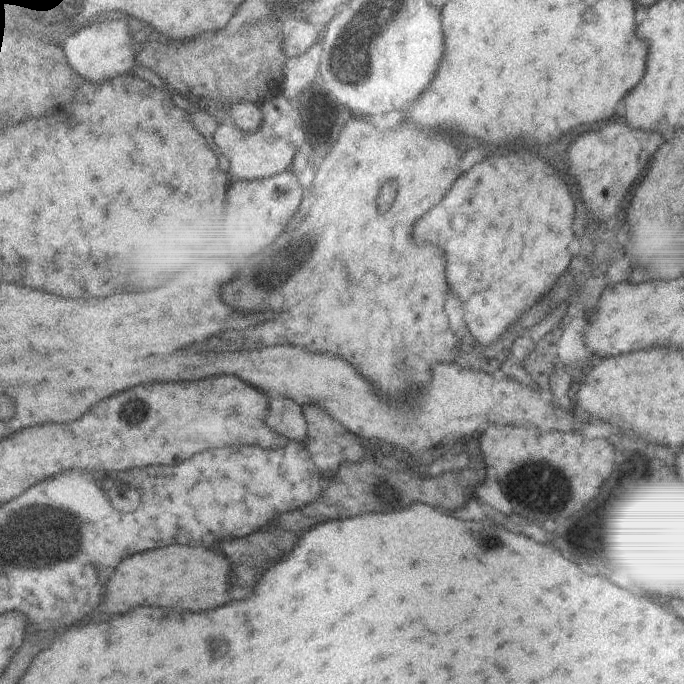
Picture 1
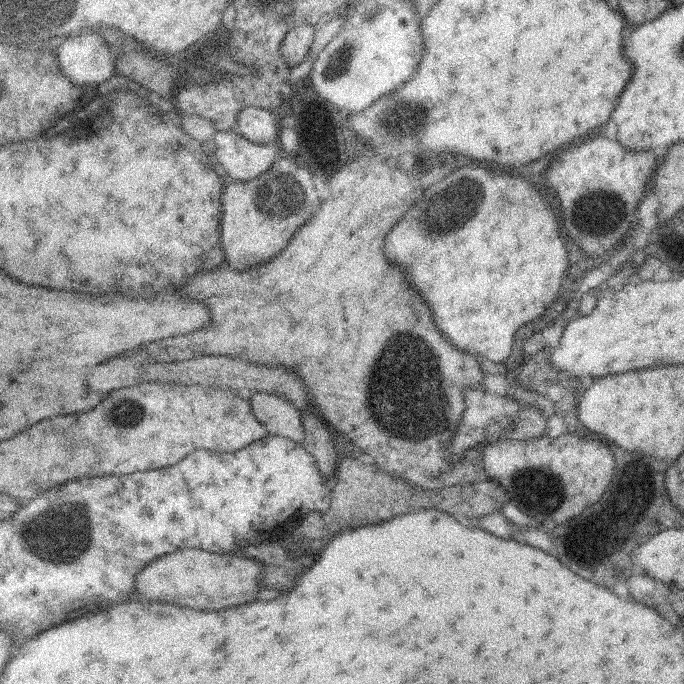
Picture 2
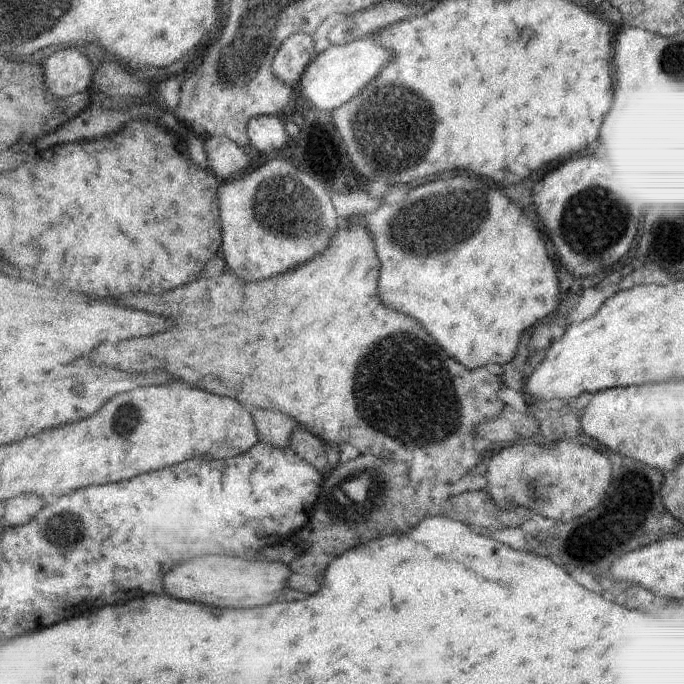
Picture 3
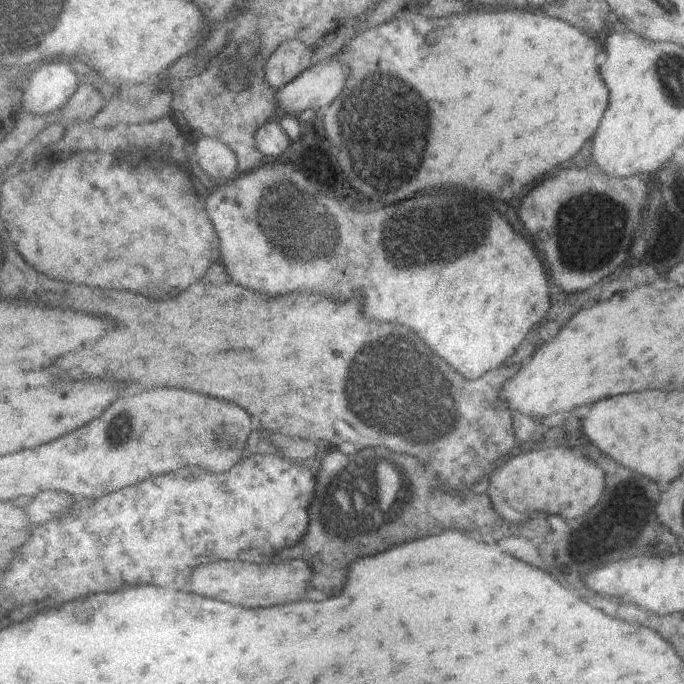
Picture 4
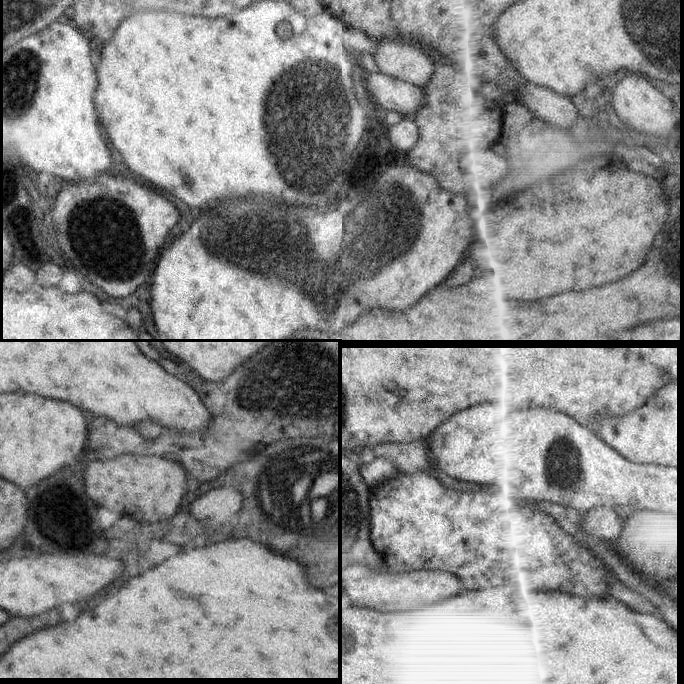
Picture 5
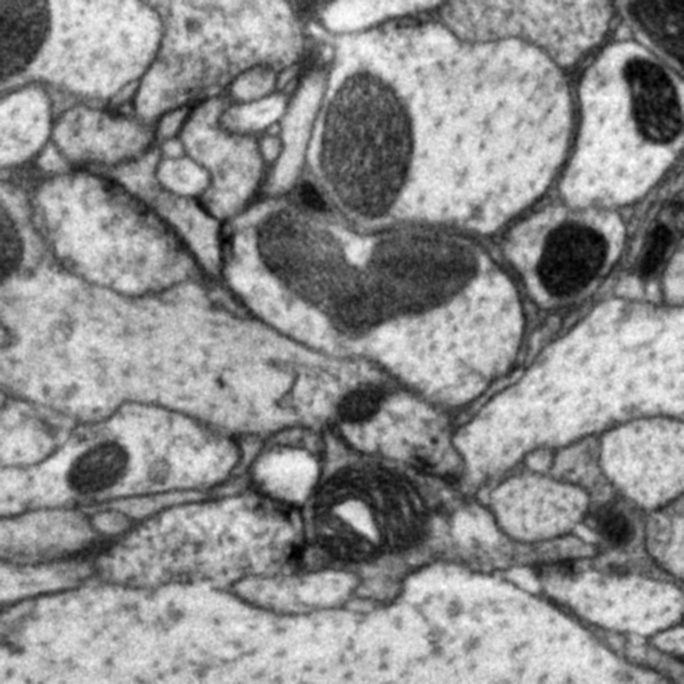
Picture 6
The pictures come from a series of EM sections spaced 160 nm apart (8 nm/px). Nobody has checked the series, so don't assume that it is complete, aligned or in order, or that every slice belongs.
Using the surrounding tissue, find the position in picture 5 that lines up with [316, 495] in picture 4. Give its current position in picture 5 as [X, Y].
[359, 496]

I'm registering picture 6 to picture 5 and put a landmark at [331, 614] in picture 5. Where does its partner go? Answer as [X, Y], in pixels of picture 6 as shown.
[347, 625]

